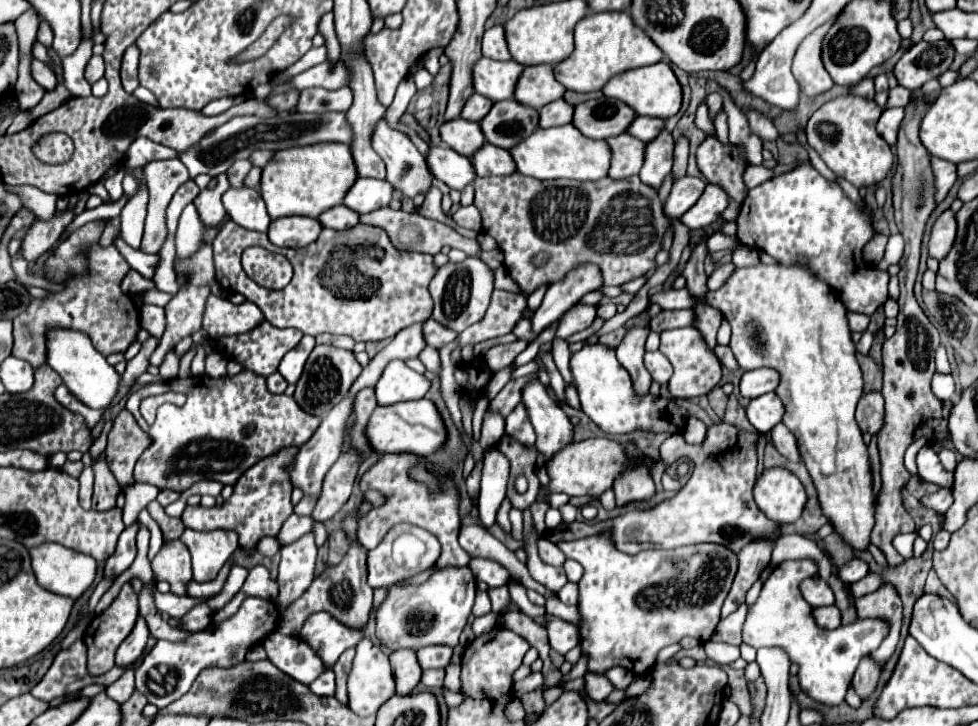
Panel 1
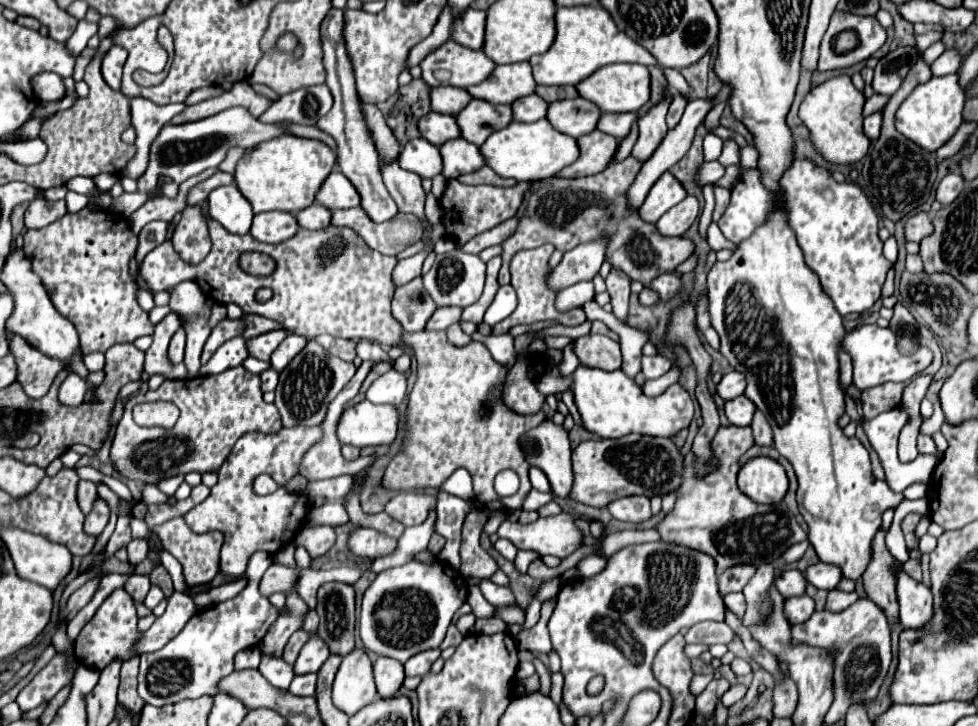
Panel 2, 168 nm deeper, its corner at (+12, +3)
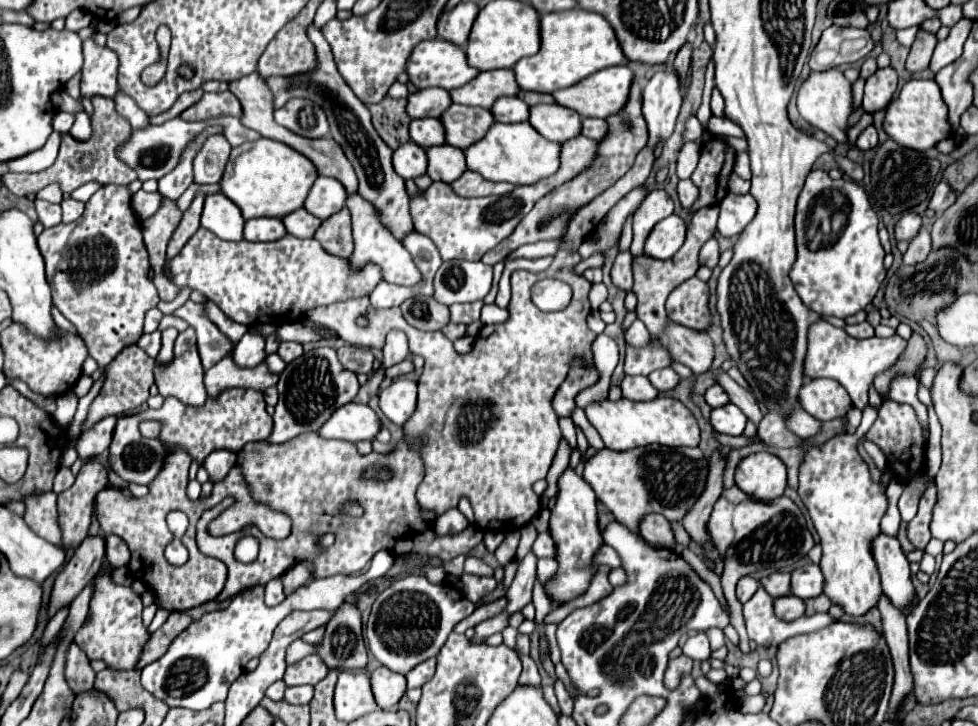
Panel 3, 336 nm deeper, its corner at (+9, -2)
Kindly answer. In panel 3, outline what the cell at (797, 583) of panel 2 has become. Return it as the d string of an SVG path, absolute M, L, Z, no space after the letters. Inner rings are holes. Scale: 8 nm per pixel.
M772 573L770 577L764 577L760 581L768 593L778 599L784 595L790 595L790 573Z

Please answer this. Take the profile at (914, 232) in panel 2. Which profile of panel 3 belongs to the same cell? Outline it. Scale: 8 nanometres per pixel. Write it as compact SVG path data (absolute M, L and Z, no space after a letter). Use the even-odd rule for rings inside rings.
M906 213L902 215L902 219L896 223L896 239L898 241L910 241L912 237L916 237L916 231L922 229L922 217L916 213Z

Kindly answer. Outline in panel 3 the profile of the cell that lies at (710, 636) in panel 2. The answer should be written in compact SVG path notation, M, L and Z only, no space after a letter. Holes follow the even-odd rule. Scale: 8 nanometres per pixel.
M706 633L690 635L688 641L684 641L682 651L684 651L684 655L688 655L688 657L692 657L692 659L706 661L706 659L710 657L710 645L708 645L708 637L706 637Z

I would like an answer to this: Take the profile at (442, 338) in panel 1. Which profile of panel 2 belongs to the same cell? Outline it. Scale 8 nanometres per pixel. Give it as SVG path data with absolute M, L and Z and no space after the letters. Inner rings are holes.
M447 306L447 308L437 308L431 320L427 322L427 330L447 330L451 324L459 322L463 314L461 306Z

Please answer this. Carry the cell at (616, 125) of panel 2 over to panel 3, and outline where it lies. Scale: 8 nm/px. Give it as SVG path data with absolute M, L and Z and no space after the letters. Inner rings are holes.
M584 119L582 121L582 135L602 141L608 135L608 123L602 119Z

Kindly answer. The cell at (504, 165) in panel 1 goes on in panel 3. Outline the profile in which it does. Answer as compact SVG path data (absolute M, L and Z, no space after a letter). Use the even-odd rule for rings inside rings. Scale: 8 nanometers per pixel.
M452 145L430 147L426 153L428 153L428 175L432 177L432 181L452 183L468 169L464 151Z

